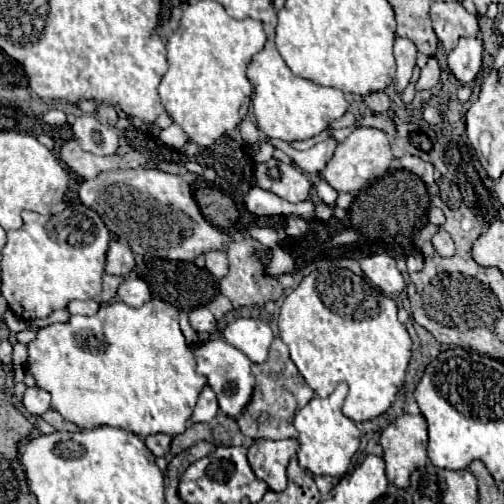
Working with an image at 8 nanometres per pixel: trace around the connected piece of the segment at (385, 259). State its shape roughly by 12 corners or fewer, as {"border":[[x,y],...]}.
{"border":[[386,253],[359,260],[365,276],[397,296],[405,280]]}

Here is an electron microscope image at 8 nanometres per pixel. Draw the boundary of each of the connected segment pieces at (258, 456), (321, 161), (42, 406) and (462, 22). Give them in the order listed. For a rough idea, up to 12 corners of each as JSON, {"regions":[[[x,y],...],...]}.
{"regions":[[[261,438],[247,458],[271,490],[287,486],[289,458],[299,442]],[[269,138],[285,150],[309,176],[317,176],[335,152],[333,138],[299,152],[289,143]],[[25,390],[23,406],[29,414],[41,416],[49,410],[45,390]],[[459,2],[431,6],[433,30],[447,52],[477,36],[477,16]]]}

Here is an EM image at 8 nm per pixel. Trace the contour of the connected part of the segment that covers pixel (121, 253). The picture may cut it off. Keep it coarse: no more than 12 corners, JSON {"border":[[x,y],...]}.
{"border":[[113,240],[107,250],[107,274],[127,276],[135,268],[131,248]]}

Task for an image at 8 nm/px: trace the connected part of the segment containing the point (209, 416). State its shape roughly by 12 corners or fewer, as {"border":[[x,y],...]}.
{"border":[[209,386],[199,394],[191,422],[211,422],[219,412]]}

